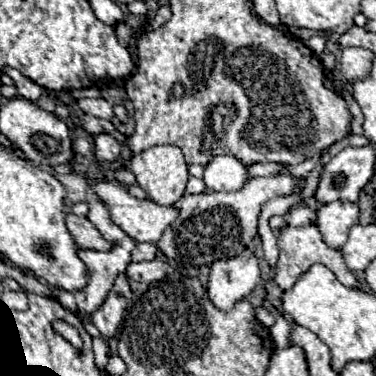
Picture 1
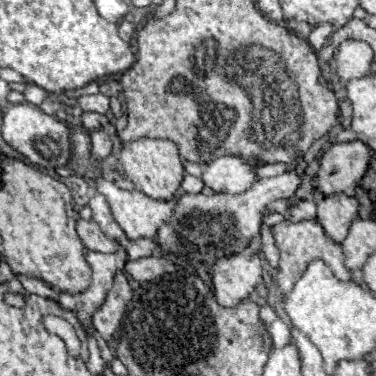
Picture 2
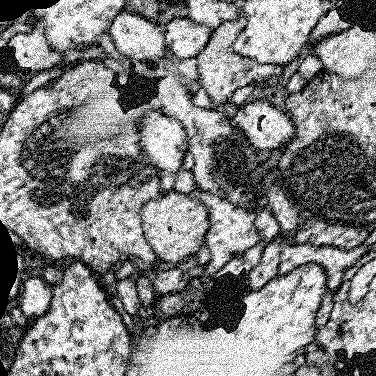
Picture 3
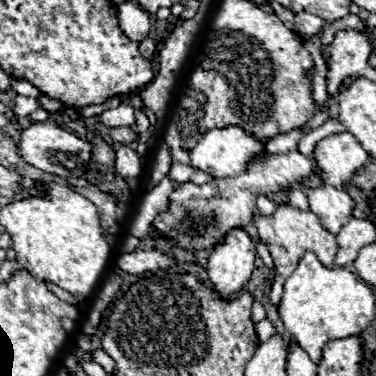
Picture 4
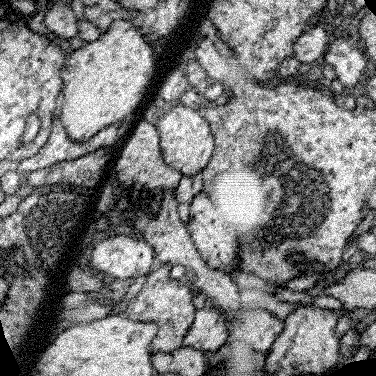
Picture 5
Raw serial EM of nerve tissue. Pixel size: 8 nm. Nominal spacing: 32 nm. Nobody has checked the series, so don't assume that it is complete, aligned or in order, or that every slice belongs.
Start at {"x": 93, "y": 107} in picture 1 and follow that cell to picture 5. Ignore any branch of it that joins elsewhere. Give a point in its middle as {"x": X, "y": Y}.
{"x": 214, "y": 64}

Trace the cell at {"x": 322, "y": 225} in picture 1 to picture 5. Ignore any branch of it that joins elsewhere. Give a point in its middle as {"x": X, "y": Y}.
{"x": 209, "y": 332}

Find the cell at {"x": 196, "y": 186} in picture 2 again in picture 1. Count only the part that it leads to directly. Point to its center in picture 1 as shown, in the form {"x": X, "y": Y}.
{"x": 196, "y": 186}

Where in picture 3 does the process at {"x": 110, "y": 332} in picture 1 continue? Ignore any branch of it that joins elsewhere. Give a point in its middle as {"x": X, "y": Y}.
{"x": 320, "y": 232}

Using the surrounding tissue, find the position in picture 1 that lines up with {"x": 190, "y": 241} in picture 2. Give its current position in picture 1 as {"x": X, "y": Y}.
{"x": 193, "y": 242}

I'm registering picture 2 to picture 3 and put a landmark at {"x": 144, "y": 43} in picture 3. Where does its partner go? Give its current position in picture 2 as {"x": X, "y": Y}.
{"x": 340, "y": 170}

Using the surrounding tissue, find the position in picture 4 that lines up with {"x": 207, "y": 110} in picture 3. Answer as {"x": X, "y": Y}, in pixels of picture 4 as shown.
{"x": 251, "y": 208}

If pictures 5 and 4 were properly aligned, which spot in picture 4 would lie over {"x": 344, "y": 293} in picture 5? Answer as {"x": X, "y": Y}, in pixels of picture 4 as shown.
{"x": 347, "y": 65}

